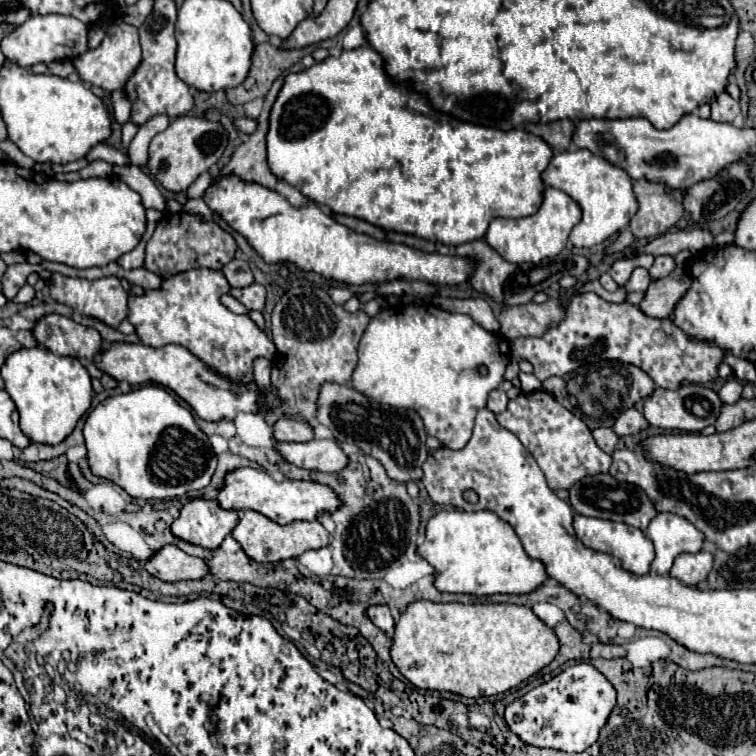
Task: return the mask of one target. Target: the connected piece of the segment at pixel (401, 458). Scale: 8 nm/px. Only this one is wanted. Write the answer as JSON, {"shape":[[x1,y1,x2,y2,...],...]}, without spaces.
{"shape":[[326,383,320,389,318,403,318,423,326,425,338,441,352,441,370,457,378,459,388,477,400,483,422,479,422,463,426,461,426,431,422,419,414,411,384,407,380,403,372,403,372,399,364,399,358,391,346,385]]}

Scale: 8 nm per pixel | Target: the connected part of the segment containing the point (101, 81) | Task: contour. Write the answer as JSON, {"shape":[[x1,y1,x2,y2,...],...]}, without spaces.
{"shape":[[118,23,118,25,110,25,106,29,106,35,102,39,102,43,92,49,86,51,84,55,74,59,74,67,80,75,80,79,84,83,90,85,98,85,104,91,116,91,124,87,124,79,128,79,128,75,132,75,132,71,140,65,140,43,138,43,138,29,134,25,128,23]]}

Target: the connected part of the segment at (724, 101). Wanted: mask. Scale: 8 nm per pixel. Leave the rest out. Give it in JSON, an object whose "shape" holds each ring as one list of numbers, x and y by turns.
{"shape":[[720,93,720,95,712,101,712,119,714,119,714,121,732,123,738,113,740,113,739,101,732,99,728,93]]}

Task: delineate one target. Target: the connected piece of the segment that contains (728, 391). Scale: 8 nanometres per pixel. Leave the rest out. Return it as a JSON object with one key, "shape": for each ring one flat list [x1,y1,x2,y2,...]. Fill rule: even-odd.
{"shape":[[736,379,726,381,724,387,718,391,718,395,724,403,736,403,740,399,740,393,742,393,742,383,736,381]]}

